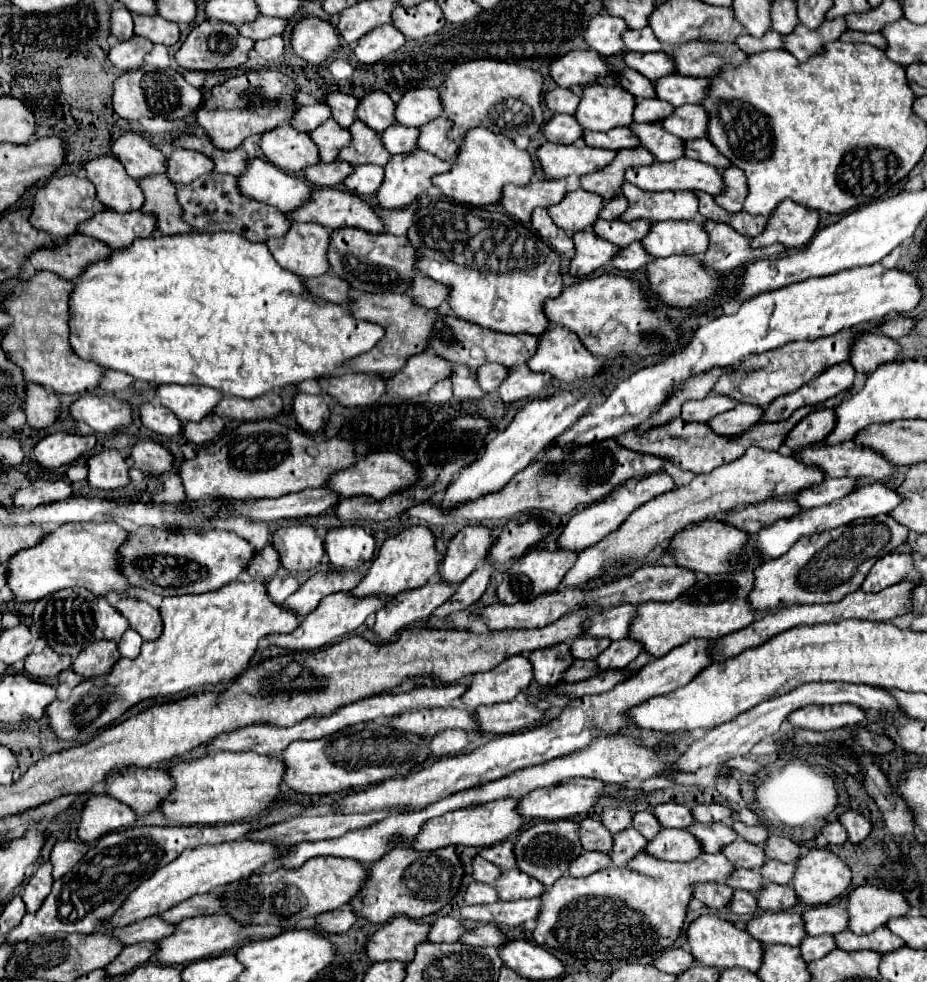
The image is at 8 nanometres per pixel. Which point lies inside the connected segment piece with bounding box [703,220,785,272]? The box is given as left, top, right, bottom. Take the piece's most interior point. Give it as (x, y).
(728, 250)

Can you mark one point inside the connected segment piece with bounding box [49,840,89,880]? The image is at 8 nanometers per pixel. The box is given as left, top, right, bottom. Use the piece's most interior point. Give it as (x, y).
(65, 855)

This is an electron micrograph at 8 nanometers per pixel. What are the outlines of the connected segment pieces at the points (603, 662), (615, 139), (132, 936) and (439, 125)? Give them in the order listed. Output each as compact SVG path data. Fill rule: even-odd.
M623 638L623 640L611 642L610 646L597 657L596 663L601 672L623 669L641 654L641 650L643 648L639 648L639 644Z
M613 128L611 132L585 132L583 140L597 148L609 148L609 150L625 150L625 148L637 148L641 146L639 138L631 132L631 128Z
M159 916L141 920L137 924L131 924L127 928L119 928L117 932L111 932L111 936L123 940L123 944L139 944L139 942L159 942L175 932L175 924L165 922Z
M441 116L439 120L433 120L431 124L425 124L423 128L419 128L421 130L419 148L435 154L441 160L455 162L461 146L447 138L447 132L451 130L451 126L453 126L453 122L447 120L447 116Z

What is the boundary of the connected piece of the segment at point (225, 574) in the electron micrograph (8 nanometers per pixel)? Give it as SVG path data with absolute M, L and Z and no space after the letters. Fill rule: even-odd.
M141 528L131 532L121 550L123 574L127 580L137 588L167 596L219 590L235 582L255 554L257 548L235 532L215 530L207 532L207 536L195 536L195 532L163 532L163 528Z

